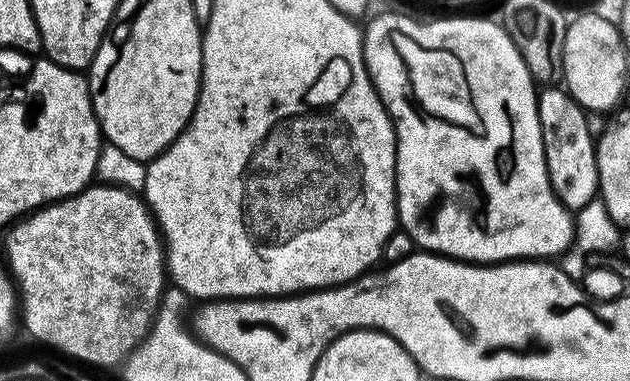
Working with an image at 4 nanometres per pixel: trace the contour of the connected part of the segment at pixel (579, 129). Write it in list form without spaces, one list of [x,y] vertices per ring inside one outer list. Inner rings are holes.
[[[545,86],[538,91],[537,113],[543,134],[545,165],[553,193],[564,208],[576,214],[599,196],[597,146],[595,132],[589,129],[590,117],[586,109],[582,108],[561,86]]]

